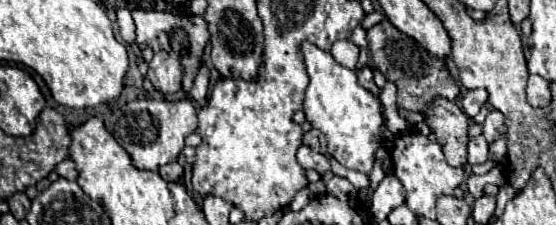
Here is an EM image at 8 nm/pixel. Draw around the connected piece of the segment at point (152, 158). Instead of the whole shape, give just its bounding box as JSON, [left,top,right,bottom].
[107,98,197,170]

